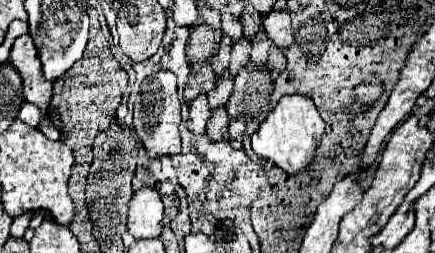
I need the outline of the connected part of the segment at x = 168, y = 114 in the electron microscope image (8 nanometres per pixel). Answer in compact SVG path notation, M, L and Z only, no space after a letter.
M158 71L144 83L134 105L134 129L150 159L160 159L164 155L176 155L182 151L180 145L180 101L176 93L176 75L170 71Z

